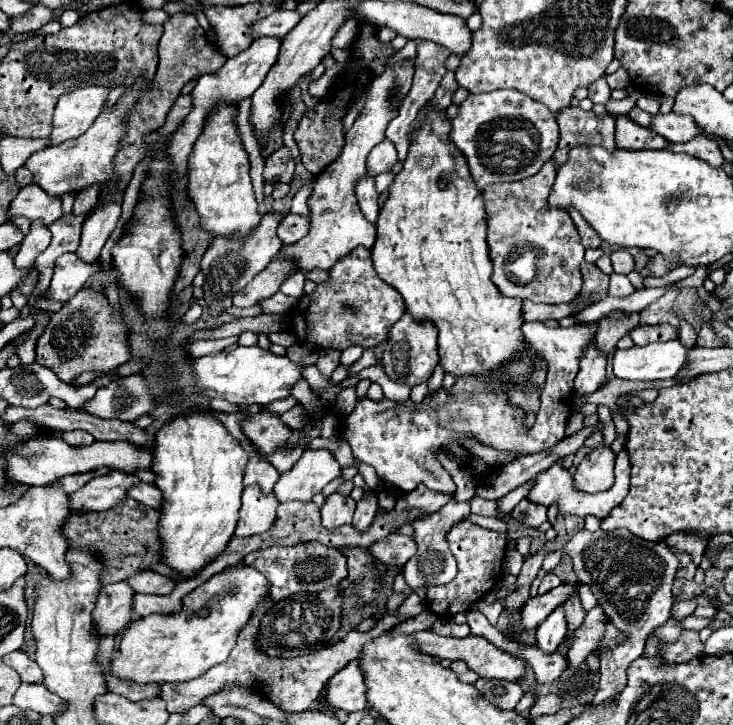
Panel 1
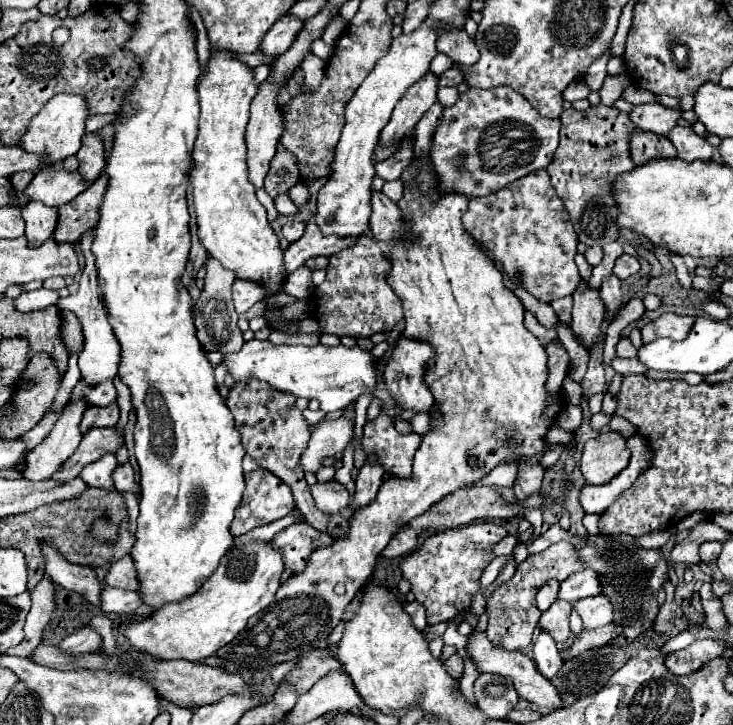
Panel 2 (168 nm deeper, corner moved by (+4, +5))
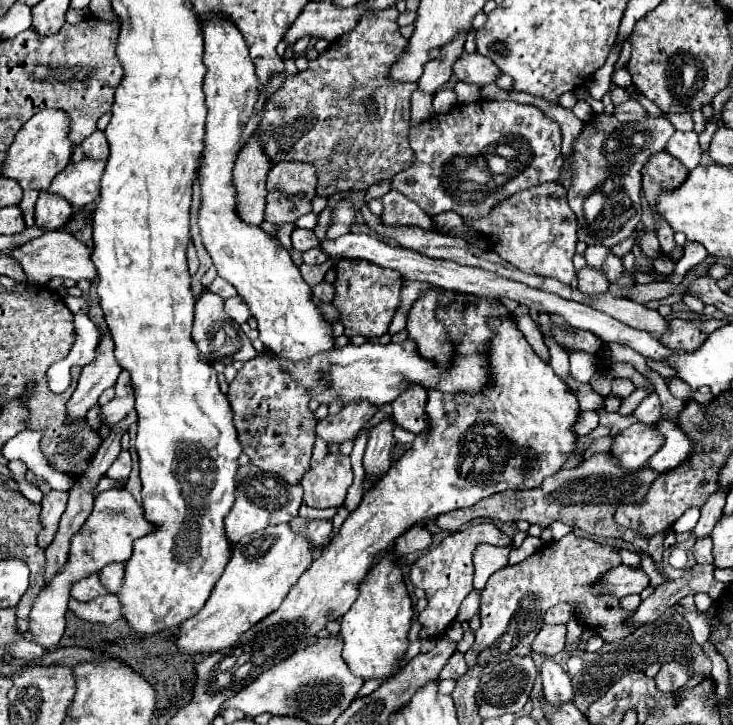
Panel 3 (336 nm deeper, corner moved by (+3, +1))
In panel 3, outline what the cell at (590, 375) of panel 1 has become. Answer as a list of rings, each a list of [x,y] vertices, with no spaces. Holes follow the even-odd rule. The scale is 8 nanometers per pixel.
[[[584,267],[578,271],[578,289],[584,295],[600,295],[606,293],[610,287],[610,283],[604,279],[604,273],[592,267]]]

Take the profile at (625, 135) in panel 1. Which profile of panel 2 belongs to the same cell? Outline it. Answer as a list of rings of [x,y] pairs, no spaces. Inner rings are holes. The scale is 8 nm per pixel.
[[[637,131],[631,135],[631,157],[635,165],[643,165],[651,159],[673,159],[677,155],[667,137],[649,131]]]

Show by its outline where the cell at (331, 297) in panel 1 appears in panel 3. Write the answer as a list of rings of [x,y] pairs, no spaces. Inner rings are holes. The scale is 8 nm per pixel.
[[[340,259],[334,265],[336,281],[334,281],[334,301],[332,305],[340,313],[340,323],[344,325],[344,335],[364,335],[364,337],[380,337],[388,331],[396,309],[400,305],[400,273],[384,267],[376,267],[374,263],[362,259]]]

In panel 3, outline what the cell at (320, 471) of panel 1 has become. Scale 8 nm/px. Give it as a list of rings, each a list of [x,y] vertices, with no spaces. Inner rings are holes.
[[[352,403],[352,407],[344,407],[338,415],[326,417],[316,425],[316,437],[324,439],[328,445],[342,445],[346,441],[354,441],[356,433],[370,421],[370,417],[378,411],[372,403]]]

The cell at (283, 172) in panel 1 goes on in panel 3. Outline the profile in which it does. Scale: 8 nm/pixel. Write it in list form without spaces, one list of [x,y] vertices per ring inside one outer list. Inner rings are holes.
[[[276,163],[266,181],[266,221],[294,223],[310,211],[310,199],[316,189],[316,173],[306,163]]]

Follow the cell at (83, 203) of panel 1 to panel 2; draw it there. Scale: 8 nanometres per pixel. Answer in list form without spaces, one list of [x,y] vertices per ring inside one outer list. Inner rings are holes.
[[[85,133],[81,139],[81,149],[77,153],[79,173],[83,179],[97,179],[105,167],[105,147],[99,133]]]

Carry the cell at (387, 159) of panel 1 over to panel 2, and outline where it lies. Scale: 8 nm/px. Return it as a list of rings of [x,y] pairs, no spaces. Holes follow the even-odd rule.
[[[425,73],[423,79],[409,87],[407,95],[395,105],[391,121],[381,131],[381,143],[393,145],[395,141],[403,139],[407,129],[415,127],[423,113],[437,101],[437,85],[439,77],[435,73]]]

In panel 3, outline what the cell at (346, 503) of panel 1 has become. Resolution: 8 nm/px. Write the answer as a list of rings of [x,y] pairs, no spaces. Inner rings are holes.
[[[328,455],[324,461],[310,463],[308,475],[300,481],[304,487],[304,503],[316,509],[340,507],[352,485],[350,457]]]

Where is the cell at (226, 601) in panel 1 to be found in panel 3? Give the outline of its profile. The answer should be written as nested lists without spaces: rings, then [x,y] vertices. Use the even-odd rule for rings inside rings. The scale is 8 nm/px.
[[[288,523],[270,525],[240,539],[206,605],[180,625],[176,637],[178,647],[188,655],[210,655],[224,647],[232,647],[232,643],[236,643],[244,631],[280,607],[288,589],[310,567],[316,555],[318,549],[314,549],[308,539],[292,535]]]

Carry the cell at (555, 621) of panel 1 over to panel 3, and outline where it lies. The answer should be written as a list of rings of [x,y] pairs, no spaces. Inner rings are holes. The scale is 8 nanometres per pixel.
[[[546,657],[540,665],[540,677],[544,685],[544,697],[552,705],[560,705],[564,701],[572,701],[572,685],[568,673],[550,657]]]

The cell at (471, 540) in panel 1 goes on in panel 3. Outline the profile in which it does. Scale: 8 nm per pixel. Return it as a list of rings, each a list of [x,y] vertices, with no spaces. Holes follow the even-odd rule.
[[[492,523],[472,525],[468,529],[462,529],[462,531],[456,531],[456,533],[448,535],[436,549],[426,551],[412,565],[412,569],[410,569],[410,581],[412,581],[414,587],[424,589],[426,601],[428,601],[426,609],[418,615],[418,621],[422,623],[420,637],[438,637],[454,621],[460,603],[472,591],[474,569],[470,569],[470,565],[472,565],[472,551],[474,551],[474,547],[478,543],[510,545],[512,539],[508,535],[500,533]]]

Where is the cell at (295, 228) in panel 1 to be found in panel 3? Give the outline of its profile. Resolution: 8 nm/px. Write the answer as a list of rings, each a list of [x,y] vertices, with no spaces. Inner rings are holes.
[[[294,229],[292,231],[292,245],[294,245],[294,249],[298,249],[298,251],[308,251],[308,249],[312,249],[312,247],[318,247],[318,237],[314,235],[314,231],[312,229]]]

